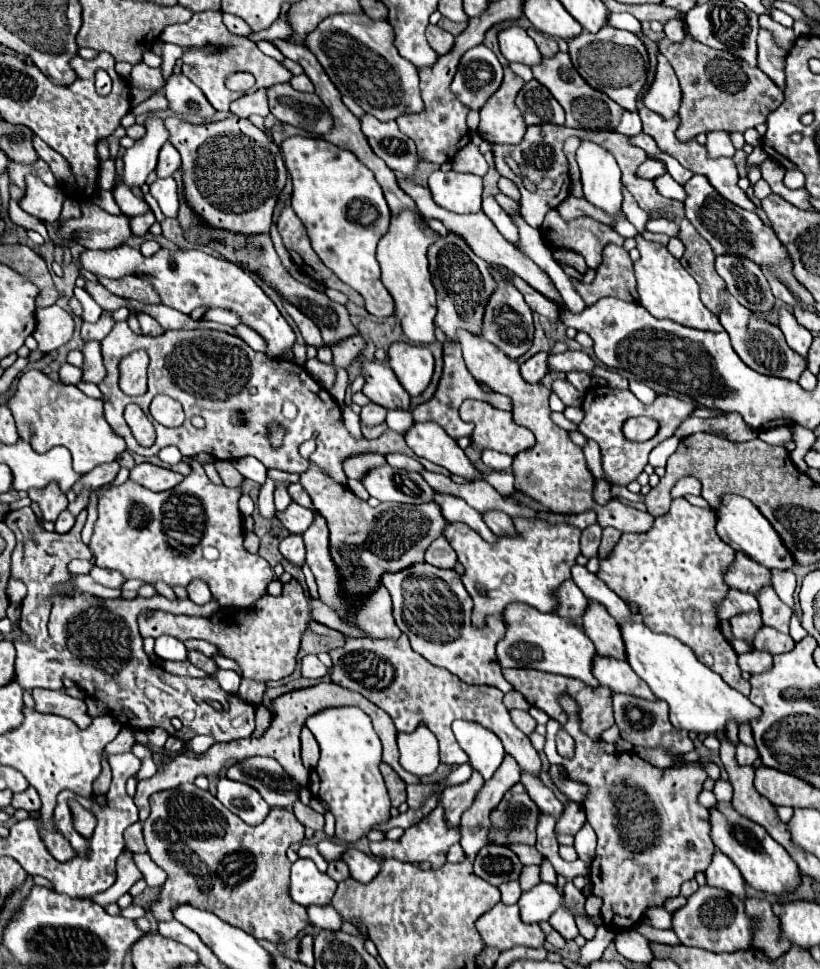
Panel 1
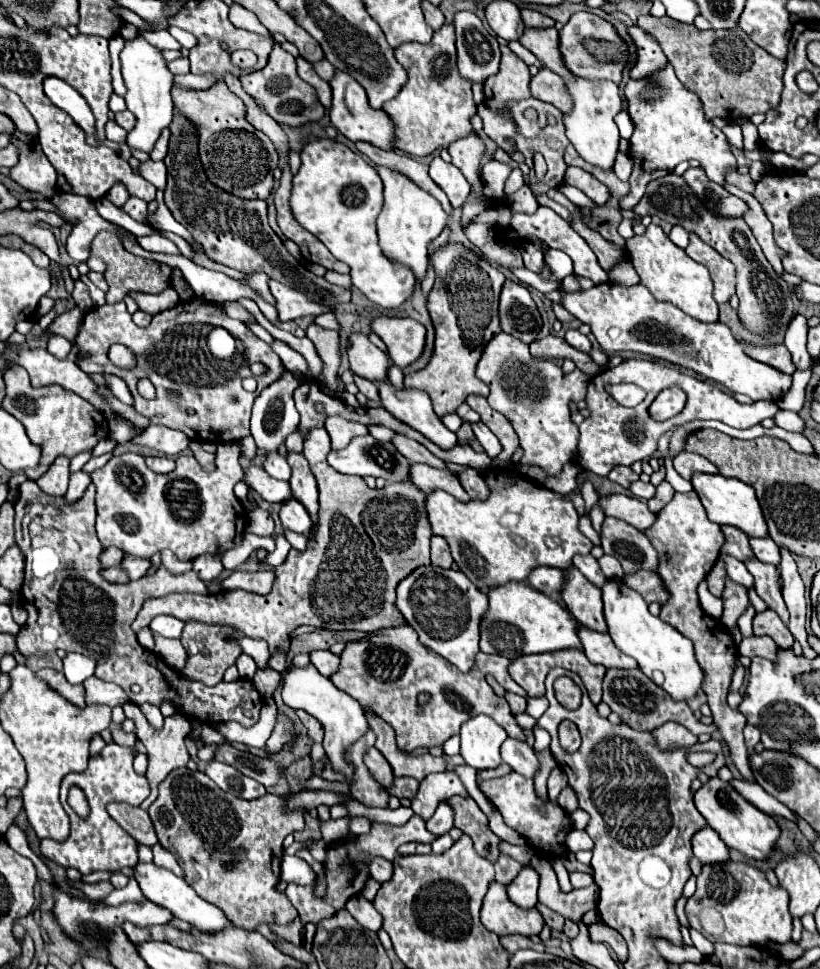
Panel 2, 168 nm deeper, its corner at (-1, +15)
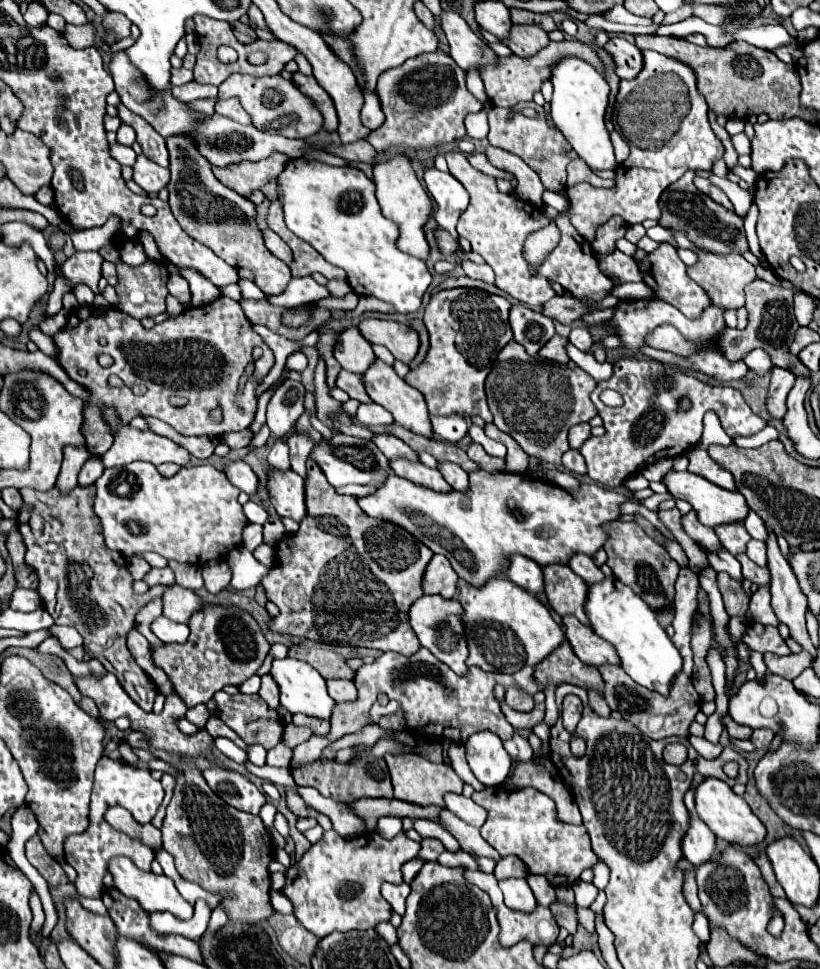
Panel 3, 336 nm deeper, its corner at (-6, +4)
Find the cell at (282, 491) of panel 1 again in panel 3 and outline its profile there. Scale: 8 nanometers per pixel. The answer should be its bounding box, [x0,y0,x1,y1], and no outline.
[268,439,290,469]

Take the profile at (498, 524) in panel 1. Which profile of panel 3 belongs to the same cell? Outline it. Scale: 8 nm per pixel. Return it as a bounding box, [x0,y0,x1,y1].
[438,461,468,491]

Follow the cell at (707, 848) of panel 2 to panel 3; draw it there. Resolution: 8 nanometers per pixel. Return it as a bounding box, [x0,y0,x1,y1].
[682,809,716,867]

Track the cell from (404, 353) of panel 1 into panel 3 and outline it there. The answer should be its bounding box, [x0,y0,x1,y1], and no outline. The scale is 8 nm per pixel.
[358,319,418,363]

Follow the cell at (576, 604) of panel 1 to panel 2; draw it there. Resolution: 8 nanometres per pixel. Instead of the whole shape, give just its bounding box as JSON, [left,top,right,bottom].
[529,566,565,600]

